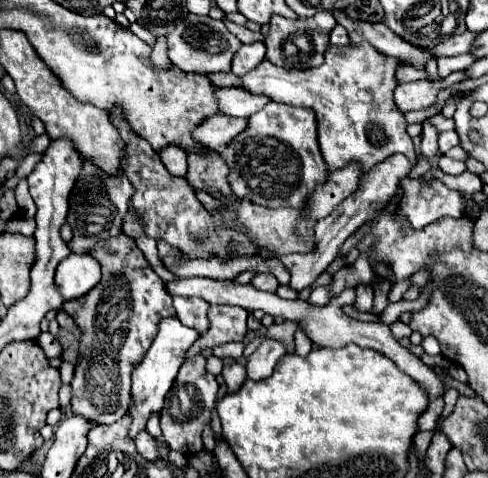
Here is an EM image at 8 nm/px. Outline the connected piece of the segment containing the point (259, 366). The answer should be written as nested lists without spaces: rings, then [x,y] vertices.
[[[270,339],[262,341],[262,345],[256,349],[256,353],[250,355],[250,359],[246,363],[246,379],[262,381],[262,379],[270,377],[276,361],[282,355],[286,355],[284,345],[280,345],[278,341],[270,341]]]

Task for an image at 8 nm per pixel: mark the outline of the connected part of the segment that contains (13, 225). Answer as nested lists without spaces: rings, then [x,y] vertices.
[[[12,217],[6,225],[8,233],[20,233],[20,235],[34,235],[34,219],[30,217]]]

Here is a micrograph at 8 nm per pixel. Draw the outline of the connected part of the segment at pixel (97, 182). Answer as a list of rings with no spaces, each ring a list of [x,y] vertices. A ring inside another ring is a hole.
[[[86,161],[82,167],[82,173],[72,189],[72,195],[70,195],[68,223],[70,223],[72,233],[74,233],[72,241],[68,243],[70,251],[72,253],[88,253],[88,251],[92,251],[92,247],[98,241],[120,235],[132,195],[134,195],[134,189],[122,171],[114,177],[96,179],[96,167]]]

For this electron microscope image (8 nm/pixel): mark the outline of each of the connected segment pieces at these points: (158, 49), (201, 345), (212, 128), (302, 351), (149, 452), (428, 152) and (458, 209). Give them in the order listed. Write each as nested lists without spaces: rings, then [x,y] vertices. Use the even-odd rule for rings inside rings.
[[[158,37],[156,39],[156,45],[154,45],[154,51],[152,51],[152,63],[160,69],[168,69],[170,67],[170,61],[168,61],[168,53],[166,53],[166,37]]]
[[[212,305],[208,309],[208,319],[210,319],[210,329],[196,339],[188,349],[185,359],[199,354],[204,349],[218,347],[222,343],[242,341],[248,333],[246,329],[248,311],[246,309],[232,307],[232,305]]]
[[[214,115],[206,119],[198,129],[194,129],[192,137],[202,143],[204,147],[210,147],[214,151],[226,147],[232,137],[238,137],[248,127],[248,119],[228,117],[228,115]]]
[[[296,331],[294,336],[295,353],[298,355],[308,355],[312,351],[312,341],[304,331]]]
[[[148,431],[140,433],[140,437],[136,437],[134,443],[136,443],[138,453],[140,453],[144,459],[148,459],[148,461],[156,461],[156,459],[158,459],[158,445],[156,445],[156,441],[148,435]]]
[[[424,121],[424,131],[422,131],[422,155],[426,155],[432,163],[432,171],[438,169],[438,131],[432,129],[432,125],[428,121]]]
[[[402,179],[402,215],[410,221],[412,229],[424,229],[444,215],[464,215],[466,199],[460,191],[448,189],[440,179]]]

